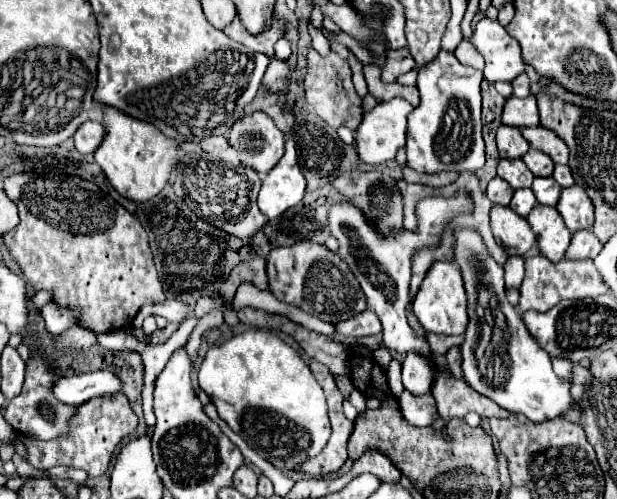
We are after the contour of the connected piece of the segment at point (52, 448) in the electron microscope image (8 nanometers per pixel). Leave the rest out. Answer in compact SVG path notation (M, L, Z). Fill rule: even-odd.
M112 395L112 397L94 397L82 405L78 405L76 415L70 419L70 431L58 439L42 441L32 439L32 435L18 433L18 441L26 449L26 461L36 469L50 469L56 465L66 465L74 469L84 469L90 477L104 475L110 459L114 455L114 449L118 443L134 433L138 427L138 417L134 415L126 395Z

